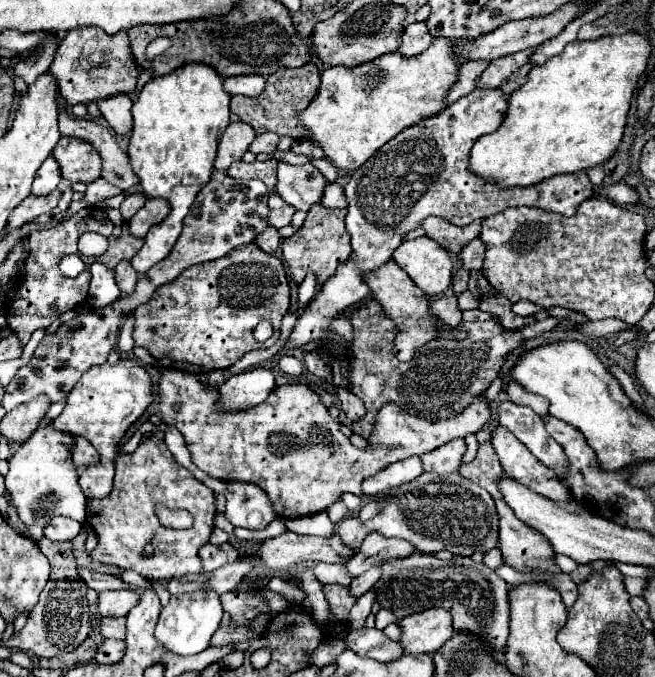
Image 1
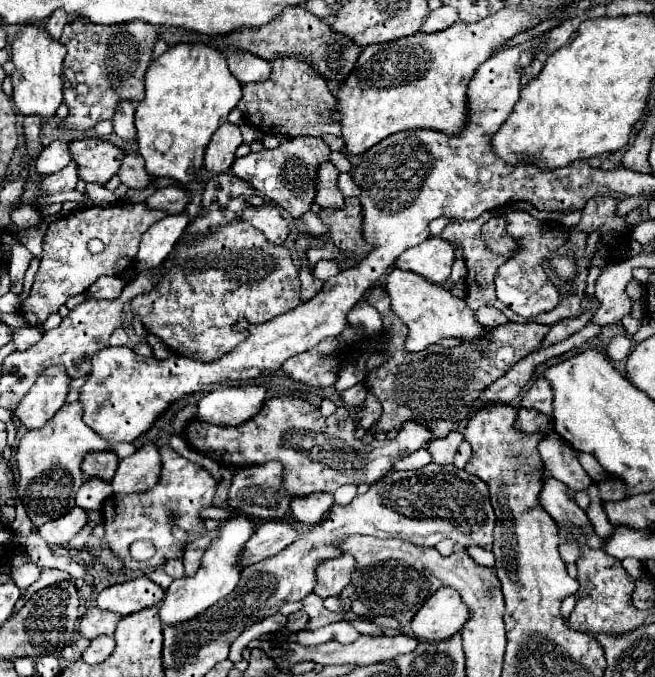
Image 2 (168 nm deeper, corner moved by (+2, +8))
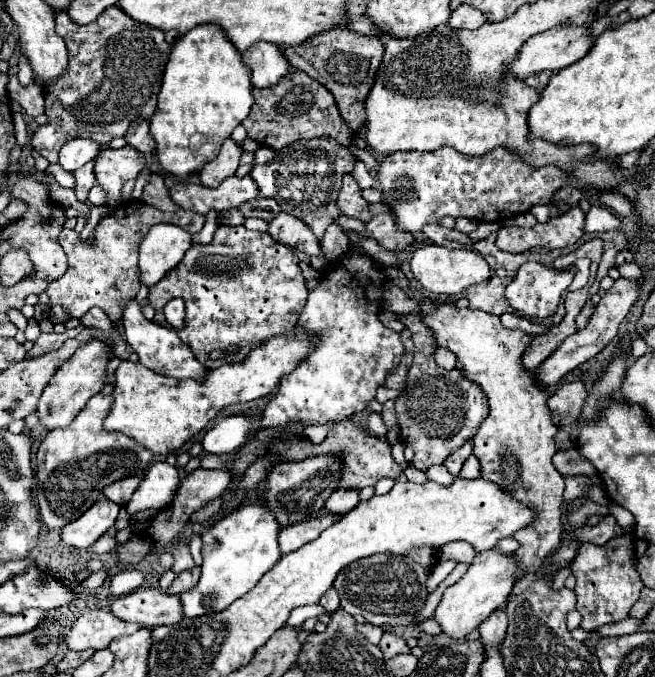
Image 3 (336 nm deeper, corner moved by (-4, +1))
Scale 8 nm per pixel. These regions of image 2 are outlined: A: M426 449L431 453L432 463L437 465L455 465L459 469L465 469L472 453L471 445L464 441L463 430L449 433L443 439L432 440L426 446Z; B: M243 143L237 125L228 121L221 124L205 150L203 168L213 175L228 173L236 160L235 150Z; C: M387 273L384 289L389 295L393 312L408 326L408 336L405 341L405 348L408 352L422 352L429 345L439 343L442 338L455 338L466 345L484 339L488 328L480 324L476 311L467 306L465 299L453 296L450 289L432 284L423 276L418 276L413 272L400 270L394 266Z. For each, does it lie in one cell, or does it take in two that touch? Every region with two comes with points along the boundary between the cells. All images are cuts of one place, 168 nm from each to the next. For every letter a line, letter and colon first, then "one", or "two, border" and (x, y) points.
A: two, border (464, 441), (454, 453), (454, 464)
B: one
C: one

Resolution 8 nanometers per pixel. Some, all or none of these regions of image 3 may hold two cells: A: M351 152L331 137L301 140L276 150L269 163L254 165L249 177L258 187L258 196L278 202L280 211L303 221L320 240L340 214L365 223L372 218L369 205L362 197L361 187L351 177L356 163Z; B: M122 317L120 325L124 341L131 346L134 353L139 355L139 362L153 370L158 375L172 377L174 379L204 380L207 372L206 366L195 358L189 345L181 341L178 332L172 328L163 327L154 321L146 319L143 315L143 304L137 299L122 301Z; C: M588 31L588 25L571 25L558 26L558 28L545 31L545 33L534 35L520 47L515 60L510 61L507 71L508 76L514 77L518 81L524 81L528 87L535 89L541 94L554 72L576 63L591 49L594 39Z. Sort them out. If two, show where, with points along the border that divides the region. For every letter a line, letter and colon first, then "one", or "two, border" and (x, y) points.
A: two, border (350, 174), (347, 173), (341, 179), (341, 186), (337, 193), (335, 203), (340, 213)
B: one
C: two, border (553, 72), (547, 69), (542, 70), (537, 74), (529, 76), (524, 81)

